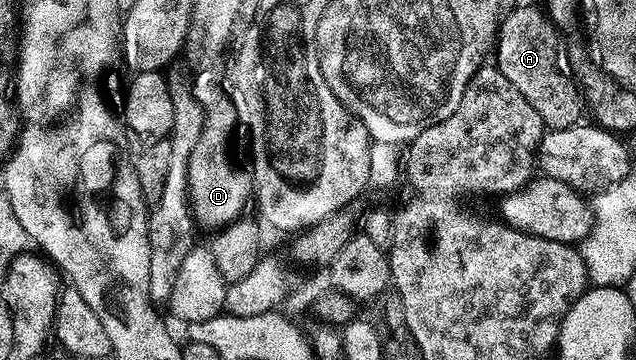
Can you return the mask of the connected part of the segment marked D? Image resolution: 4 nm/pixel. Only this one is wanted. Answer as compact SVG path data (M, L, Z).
M221 92L219 96L207 94L200 99L205 110L205 126L199 140L190 147L187 166L187 192L190 196L194 219L207 223L212 228L228 225L244 213L244 206L252 199L255 187L252 175L245 169L235 168L226 156L229 133L238 125L237 113L229 95Z

